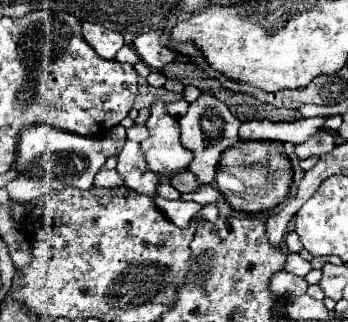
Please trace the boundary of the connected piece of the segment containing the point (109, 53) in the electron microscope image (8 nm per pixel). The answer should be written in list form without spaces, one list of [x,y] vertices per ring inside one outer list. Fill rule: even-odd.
[[[82,23],[82,35],[88,45],[104,59],[114,59],[120,47],[124,45],[124,37],[118,31],[110,31],[100,23]]]

